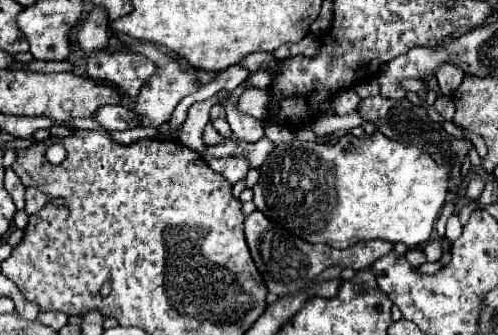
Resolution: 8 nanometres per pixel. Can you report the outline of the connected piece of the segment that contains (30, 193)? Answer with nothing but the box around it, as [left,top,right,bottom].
[26,189,46,215]

